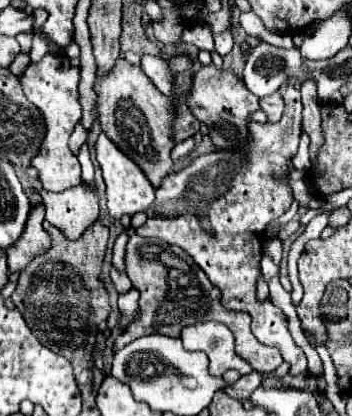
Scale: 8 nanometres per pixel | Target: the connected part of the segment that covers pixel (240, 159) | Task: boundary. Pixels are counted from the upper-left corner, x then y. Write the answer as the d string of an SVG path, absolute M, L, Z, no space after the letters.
M289 85L282 97L286 104L282 120L276 124L254 124L254 144L250 144L250 148L242 148L242 152L216 150L198 156L180 172L164 178L156 190L154 204L146 210L148 220L136 234L162 238L190 254L208 280L220 290L222 306L248 312L254 336L262 344L276 346L290 364L290 376L298 376L308 372L308 364L304 352L290 336L288 318L270 300L260 302L256 298L264 230L294 202L290 190L274 182L274 174L282 174L290 166L298 148L298 136L302 132L300 91Z

